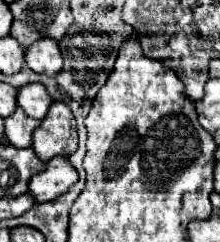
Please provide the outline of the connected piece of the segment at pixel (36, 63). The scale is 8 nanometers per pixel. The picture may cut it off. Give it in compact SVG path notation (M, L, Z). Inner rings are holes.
M43 38L43 42L33 42L33 46L27 48L25 60L33 72L45 74L45 76L57 74L63 66L59 44L47 38Z

